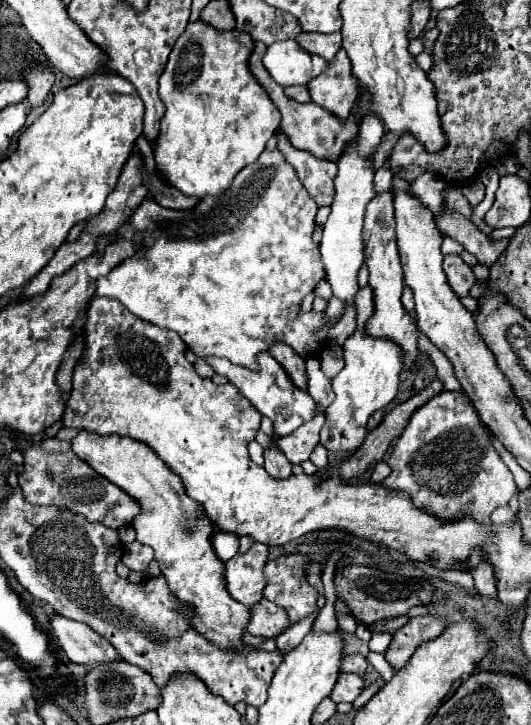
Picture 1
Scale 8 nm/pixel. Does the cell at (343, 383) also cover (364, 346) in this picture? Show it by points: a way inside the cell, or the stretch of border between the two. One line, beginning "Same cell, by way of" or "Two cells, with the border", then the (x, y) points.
Same cell, by way of (343, 377), (365, 371)

